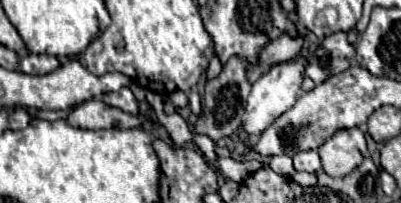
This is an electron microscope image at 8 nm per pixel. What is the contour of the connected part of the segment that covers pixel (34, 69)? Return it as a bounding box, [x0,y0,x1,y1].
[19,55,59,75]

